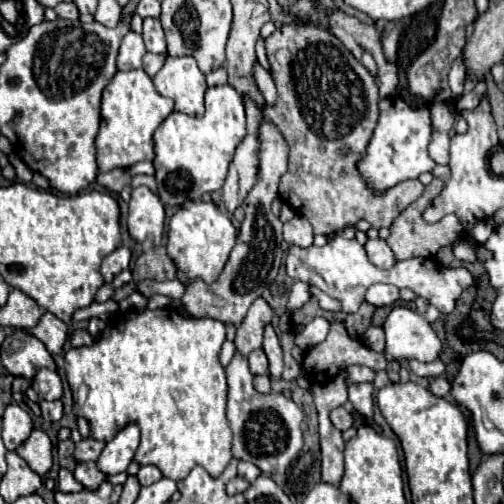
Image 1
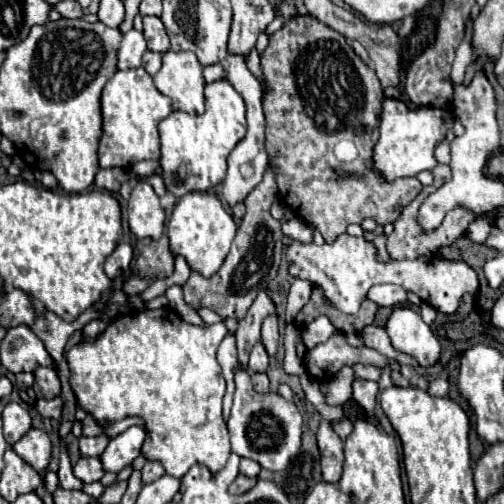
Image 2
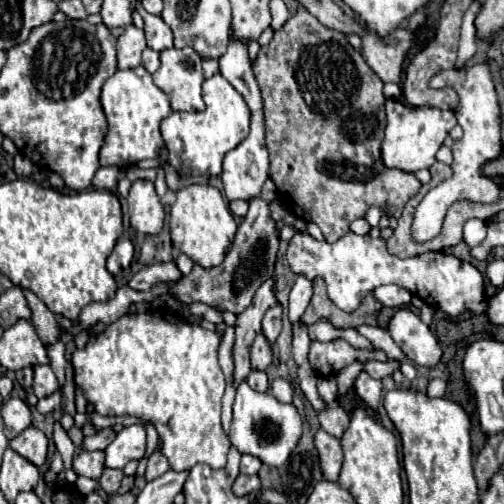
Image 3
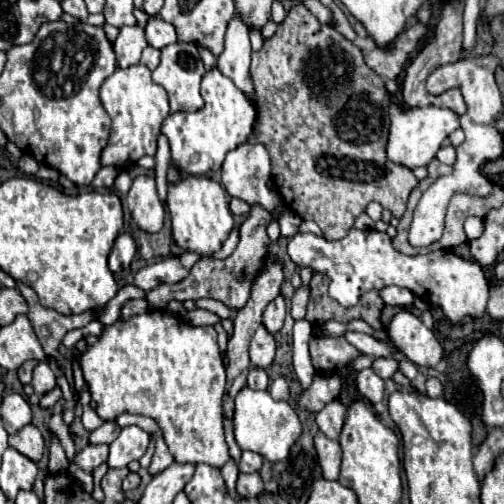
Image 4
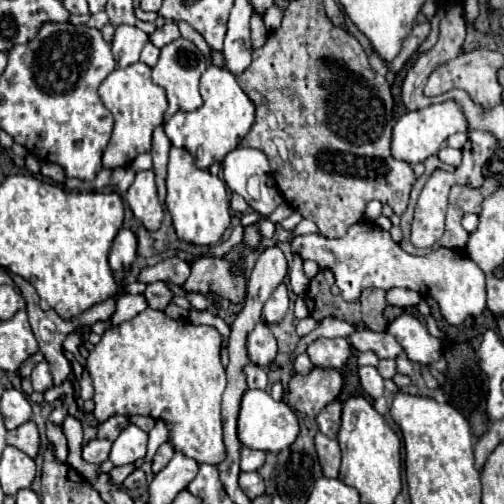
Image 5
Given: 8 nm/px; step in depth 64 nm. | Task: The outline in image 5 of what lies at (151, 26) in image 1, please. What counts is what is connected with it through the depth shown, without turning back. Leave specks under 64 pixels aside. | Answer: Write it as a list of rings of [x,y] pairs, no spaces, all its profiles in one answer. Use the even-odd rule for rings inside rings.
[[[168,22],[168,24],[160,26],[160,28],[156,28],[148,38],[156,48],[162,48],[162,46],[174,42],[176,38],[180,38],[180,32],[178,32],[178,26],[174,22]]]

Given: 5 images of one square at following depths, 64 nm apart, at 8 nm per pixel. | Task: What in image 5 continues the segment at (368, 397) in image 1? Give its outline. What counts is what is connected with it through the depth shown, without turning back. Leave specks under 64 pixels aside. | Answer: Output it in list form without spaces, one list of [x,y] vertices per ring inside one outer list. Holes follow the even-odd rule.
[[[364,366],[358,370],[358,376],[360,376],[360,386],[364,388],[364,392],[372,398],[372,400],[378,400],[382,394],[384,394],[384,380],[382,376],[376,372],[374,366]]]

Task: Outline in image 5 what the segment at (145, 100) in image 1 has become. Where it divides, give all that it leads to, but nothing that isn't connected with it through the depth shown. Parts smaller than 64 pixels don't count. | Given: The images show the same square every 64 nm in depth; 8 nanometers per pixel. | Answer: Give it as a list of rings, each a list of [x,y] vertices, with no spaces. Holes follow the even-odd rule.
[[[136,62],[126,68],[116,68],[112,74],[108,74],[108,78],[100,84],[98,94],[114,116],[114,130],[104,150],[102,164],[104,168],[112,170],[130,166],[138,154],[152,150],[152,132],[164,122],[164,112],[168,108],[166,92],[150,80],[150,68],[144,62]]]

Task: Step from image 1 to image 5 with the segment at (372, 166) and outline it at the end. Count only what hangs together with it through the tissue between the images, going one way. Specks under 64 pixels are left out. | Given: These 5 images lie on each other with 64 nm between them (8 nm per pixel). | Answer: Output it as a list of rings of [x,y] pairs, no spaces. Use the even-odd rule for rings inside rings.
[[[442,102],[442,104],[432,104],[424,110],[414,110],[414,112],[406,112],[402,114],[396,124],[394,124],[394,132],[392,132],[392,156],[396,160],[404,160],[408,164],[418,164],[424,162],[428,156],[438,154],[440,144],[454,132],[466,132],[466,118],[460,110],[460,106],[456,102]]]

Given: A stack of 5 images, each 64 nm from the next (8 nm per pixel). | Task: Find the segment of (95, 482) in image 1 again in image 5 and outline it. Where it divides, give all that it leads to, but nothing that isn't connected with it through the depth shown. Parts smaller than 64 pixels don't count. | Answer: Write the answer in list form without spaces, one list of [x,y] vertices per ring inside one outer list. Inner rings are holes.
[[[90,440],[84,448],[82,448],[82,458],[90,464],[102,464],[104,460],[108,460],[110,454],[110,440]]]

